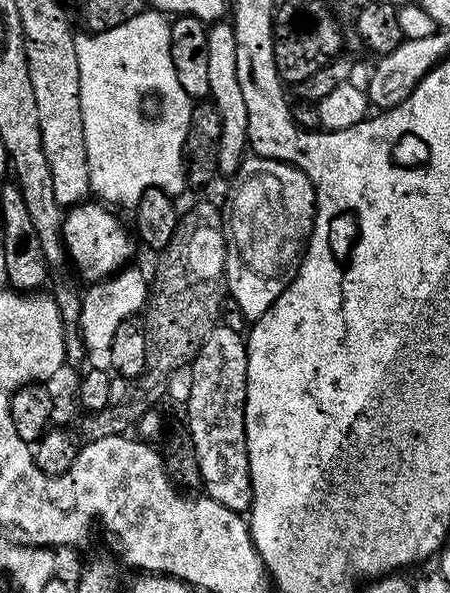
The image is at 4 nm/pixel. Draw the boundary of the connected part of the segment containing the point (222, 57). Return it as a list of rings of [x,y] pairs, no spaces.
[[[217,20],[207,27],[208,31],[208,93],[211,102],[222,116],[222,136],[216,151],[216,164],[221,175],[235,175],[246,157],[248,125],[246,124],[246,100],[242,97],[242,87],[238,85],[236,64],[236,41],[231,21]]]

